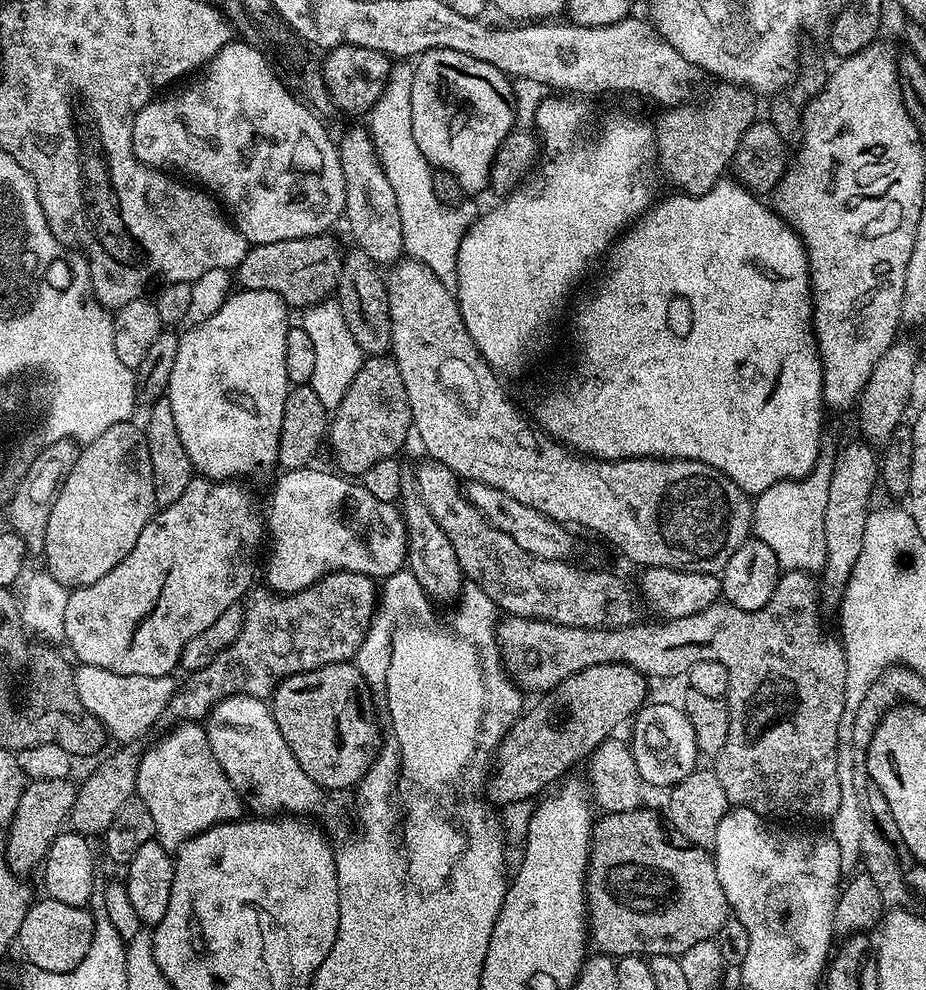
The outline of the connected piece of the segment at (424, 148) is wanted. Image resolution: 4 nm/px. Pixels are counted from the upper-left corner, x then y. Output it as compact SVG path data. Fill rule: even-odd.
M430 49L415 63L410 114L418 150L433 169L454 174L465 193L485 191L494 154L517 123L513 81L498 66L458 50Z

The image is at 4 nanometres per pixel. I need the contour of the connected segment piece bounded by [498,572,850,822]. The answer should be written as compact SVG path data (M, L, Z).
M784 572L781 575L774 594L770 594L770 602L758 610L738 610L738 606L727 602L711 604L706 610L698 614L690 614L686 618L677 620L664 620L656 622L660 624L644 624L637 622L629 628L567 628L561 624L555 624L549 620L531 620L521 616L505 615L498 624L498 647L504 665L504 671L521 689L543 694L551 688L557 688L570 674L578 674L582 670L590 670L590 666L599 664L629 664L634 670L638 670L643 676L660 680L668 680L671 676L687 677L690 666L697 662L722 662L726 666L728 675L728 713L730 714L730 734L726 734L726 746L722 746L719 756L714 760L714 771L718 782L722 782L722 790L726 790L729 801L741 808L749 808L765 818L777 816L777 821L792 822L788 820L824 820L831 821L832 815L838 810L842 790L840 781L840 723L846 720L844 714L844 695L850 689L850 670L846 666L844 657L844 646L835 635L824 636L824 628L820 625L820 605L822 600L821 589L818 587L818 580L811 572Z

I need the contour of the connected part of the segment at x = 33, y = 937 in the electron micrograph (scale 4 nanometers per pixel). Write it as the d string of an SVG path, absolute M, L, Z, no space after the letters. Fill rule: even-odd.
M47 898L39 900L28 905L26 918L22 918L22 926L18 930L15 943L18 948L20 944L20 952L29 960L27 963L31 967L54 974L72 972L90 951L96 920L87 907L66 906L66 902Z

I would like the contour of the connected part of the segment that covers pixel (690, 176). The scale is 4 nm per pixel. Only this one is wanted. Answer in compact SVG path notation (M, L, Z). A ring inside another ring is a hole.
M721 83L701 108L672 106L654 120L656 130L655 163L668 175L673 189L689 196L701 196L711 190L729 171L732 155L742 134L757 119L757 97L747 88Z

